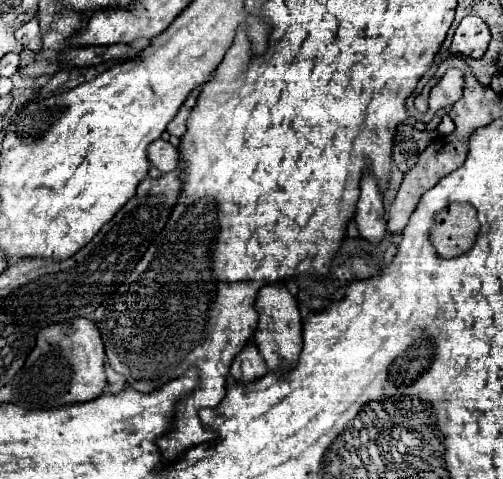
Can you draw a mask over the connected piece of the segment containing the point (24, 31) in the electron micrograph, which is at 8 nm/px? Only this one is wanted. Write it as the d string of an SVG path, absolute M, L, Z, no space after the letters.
M36 16L32 20L28 20L26 24L22 24L18 30L16 30L16 40L20 44L24 44L26 48L30 48L32 52L38 52L42 46L40 46L40 30L38 30L38 20Z

